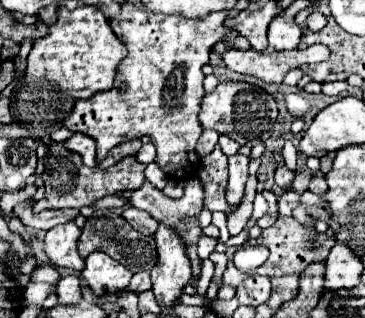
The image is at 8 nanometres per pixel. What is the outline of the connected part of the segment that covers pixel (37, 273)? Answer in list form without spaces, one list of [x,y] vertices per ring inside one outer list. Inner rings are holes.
[[[37,264],[37,268],[33,270],[33,274],[31,274],[31,282],[47,282],[47,284],[55,284],[57,280],[59,280],[61,276],[59,276],[59,272],[53,268],[53,266],[49,266],[49,264]]]

